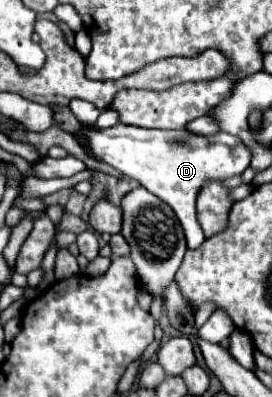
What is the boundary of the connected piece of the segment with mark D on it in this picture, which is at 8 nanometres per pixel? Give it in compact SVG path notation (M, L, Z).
M63 107L63 111L55 111L55 125L59 125L63 131L69 131L73 135L85 133L89 137L93 153L101 161L119 169L125 177L135 179L147 191L151 191L161 201L171 205L185 229L189 249L197 249L205 241L195 211L197 193L211 181L227 181L235 175L241 175L251 163L251 149L245 143L241 143L239 137L229 135L225 131L217 131L215 135L205 137L205 135L195 135L187 129L163 131L163 129L139 129L127 125L95 129L93 125L79 123L75 115L71 115L69 107Z

